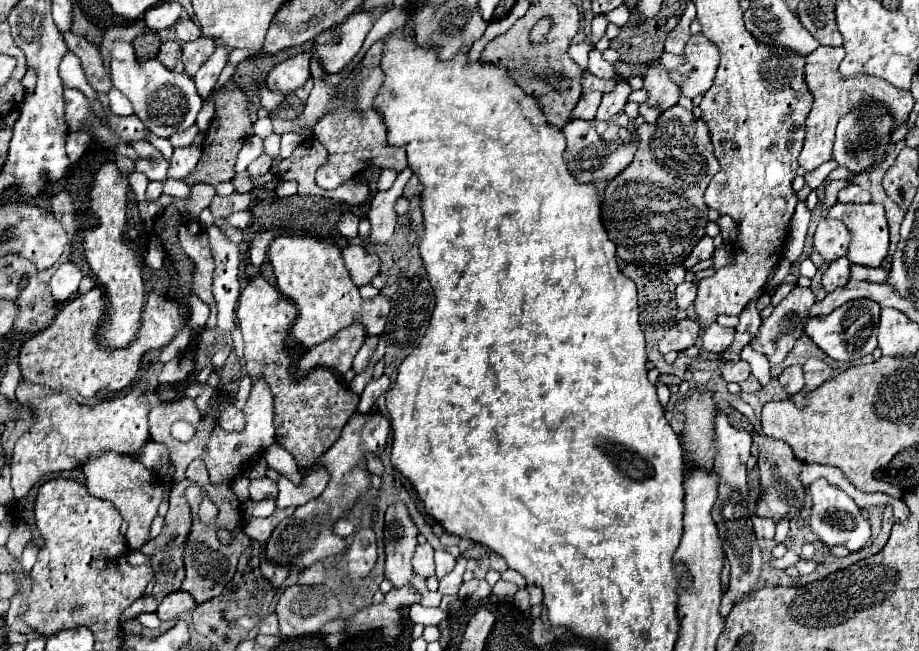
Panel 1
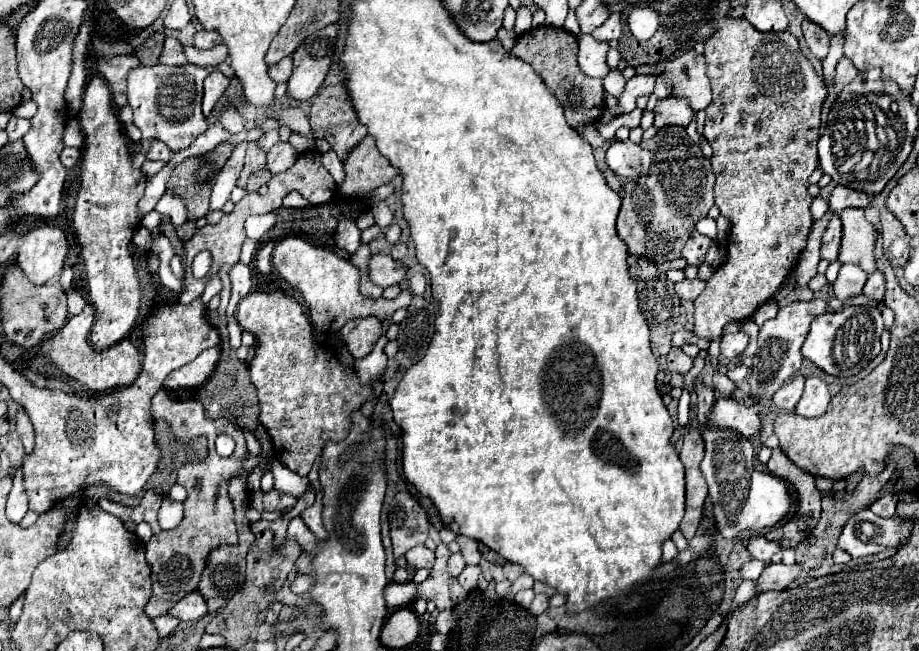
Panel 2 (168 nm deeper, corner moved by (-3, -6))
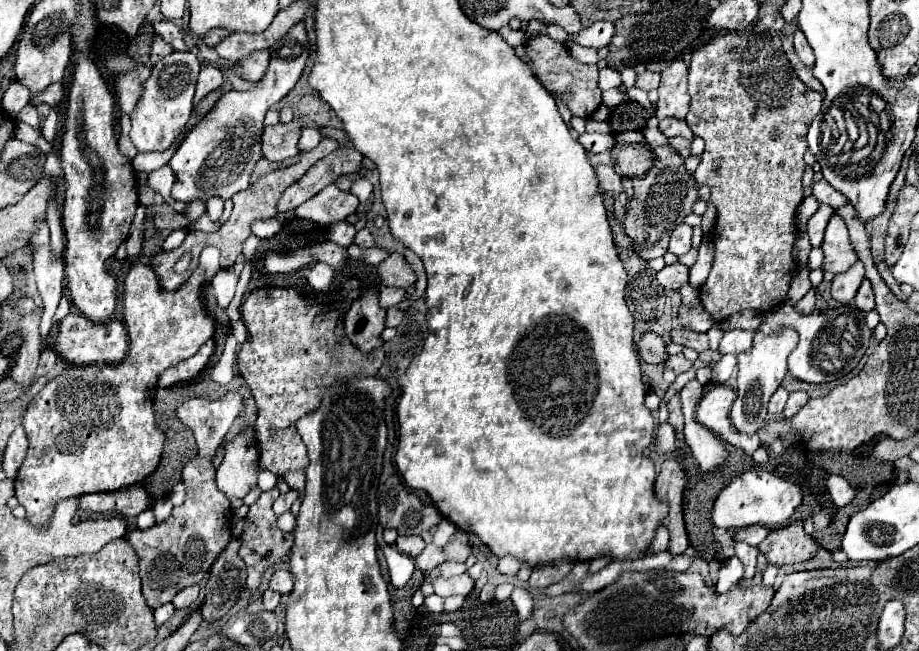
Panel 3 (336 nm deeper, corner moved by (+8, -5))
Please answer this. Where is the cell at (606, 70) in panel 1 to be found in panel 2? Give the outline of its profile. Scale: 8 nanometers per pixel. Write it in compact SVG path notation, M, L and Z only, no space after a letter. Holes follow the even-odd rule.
M611 70L605 78L603 78L603 84L605 84L605 92L619 98L623 94L623 88L625 88L625 78L619 70Z

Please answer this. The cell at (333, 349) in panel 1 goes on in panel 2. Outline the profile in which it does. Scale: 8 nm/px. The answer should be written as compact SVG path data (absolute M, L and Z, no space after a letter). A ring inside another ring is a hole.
M367 316L367 318L357 318L357 320L347 322L341 328L341 340L345 342L351 356L359 360L359 358L365 358L373 350L381 332L383 332L381 320L375 316L373 318Z

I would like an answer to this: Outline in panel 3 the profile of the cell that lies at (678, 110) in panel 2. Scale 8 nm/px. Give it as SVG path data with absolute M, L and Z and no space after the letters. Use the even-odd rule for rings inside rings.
M666 117L666 119L662 119L660 121L660 131L666 135L666 137L676 137L676 135L680 135L680 137L684 137L684 139L692 139L694 137L694 133L690 131L690 127L686 125L686 121L682 121L682 119L672 119L672 117Z

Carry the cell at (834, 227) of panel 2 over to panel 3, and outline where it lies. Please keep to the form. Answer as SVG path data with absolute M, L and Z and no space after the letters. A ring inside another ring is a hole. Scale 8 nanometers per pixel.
M820 205L820 209L810 217L806 233L808 233L808 237L810 237L812 247L820 247L820 245L822 245L824 231L826 231L826 225L828 225L832 213L834 213L832 207L824 207L824 205Z

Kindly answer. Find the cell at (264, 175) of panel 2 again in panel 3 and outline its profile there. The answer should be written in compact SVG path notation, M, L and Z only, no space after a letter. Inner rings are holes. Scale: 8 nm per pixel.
M260 159L258 163L256 163L256 167L254 167L254 171L252 171L252 181L256 181L258 177L262 177L262 175L266 175L266 173L272 173L274 169L282 169L282 167L286 167L288 165L288 161L284 161L284 163L270 163L268 159Z

